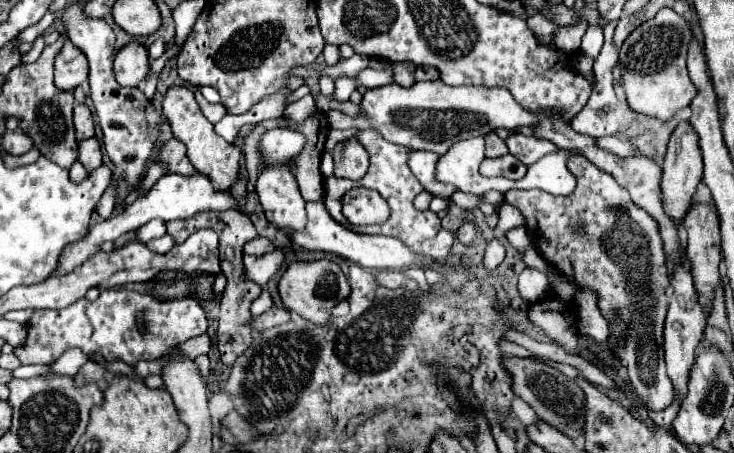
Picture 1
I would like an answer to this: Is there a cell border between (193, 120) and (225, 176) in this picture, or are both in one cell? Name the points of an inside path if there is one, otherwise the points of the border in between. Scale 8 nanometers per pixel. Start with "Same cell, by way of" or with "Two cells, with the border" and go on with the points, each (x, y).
Same cell, by way of (207, 136), (218, 174)

